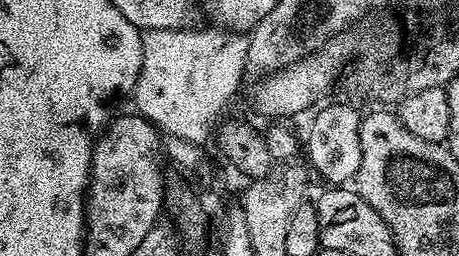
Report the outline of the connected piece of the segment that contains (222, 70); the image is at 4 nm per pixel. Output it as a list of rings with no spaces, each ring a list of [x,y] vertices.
[[[215,27],[196,30],[197,28],[189,29],[174,29],[170,30],[144,30],[141,40],[141,72],[138,75],[137,82],[132,89],[132,97],[136,102],[135,108],[139,115],[146,117],[152,121],[161,131],[168,132],[167,135],[176,137],[181,140],[186,140],[194,145],[203,145],[203,141],[209,136],[210,128],[214,122],[214,118],[223,110],[224,106],[229,102],[230,98],[235,94],[242,78],[246,76],[246,62],[248,54],[248,46],[250,45],[249,37],[245,33],[231,32],[229,30],[217,30]]]

